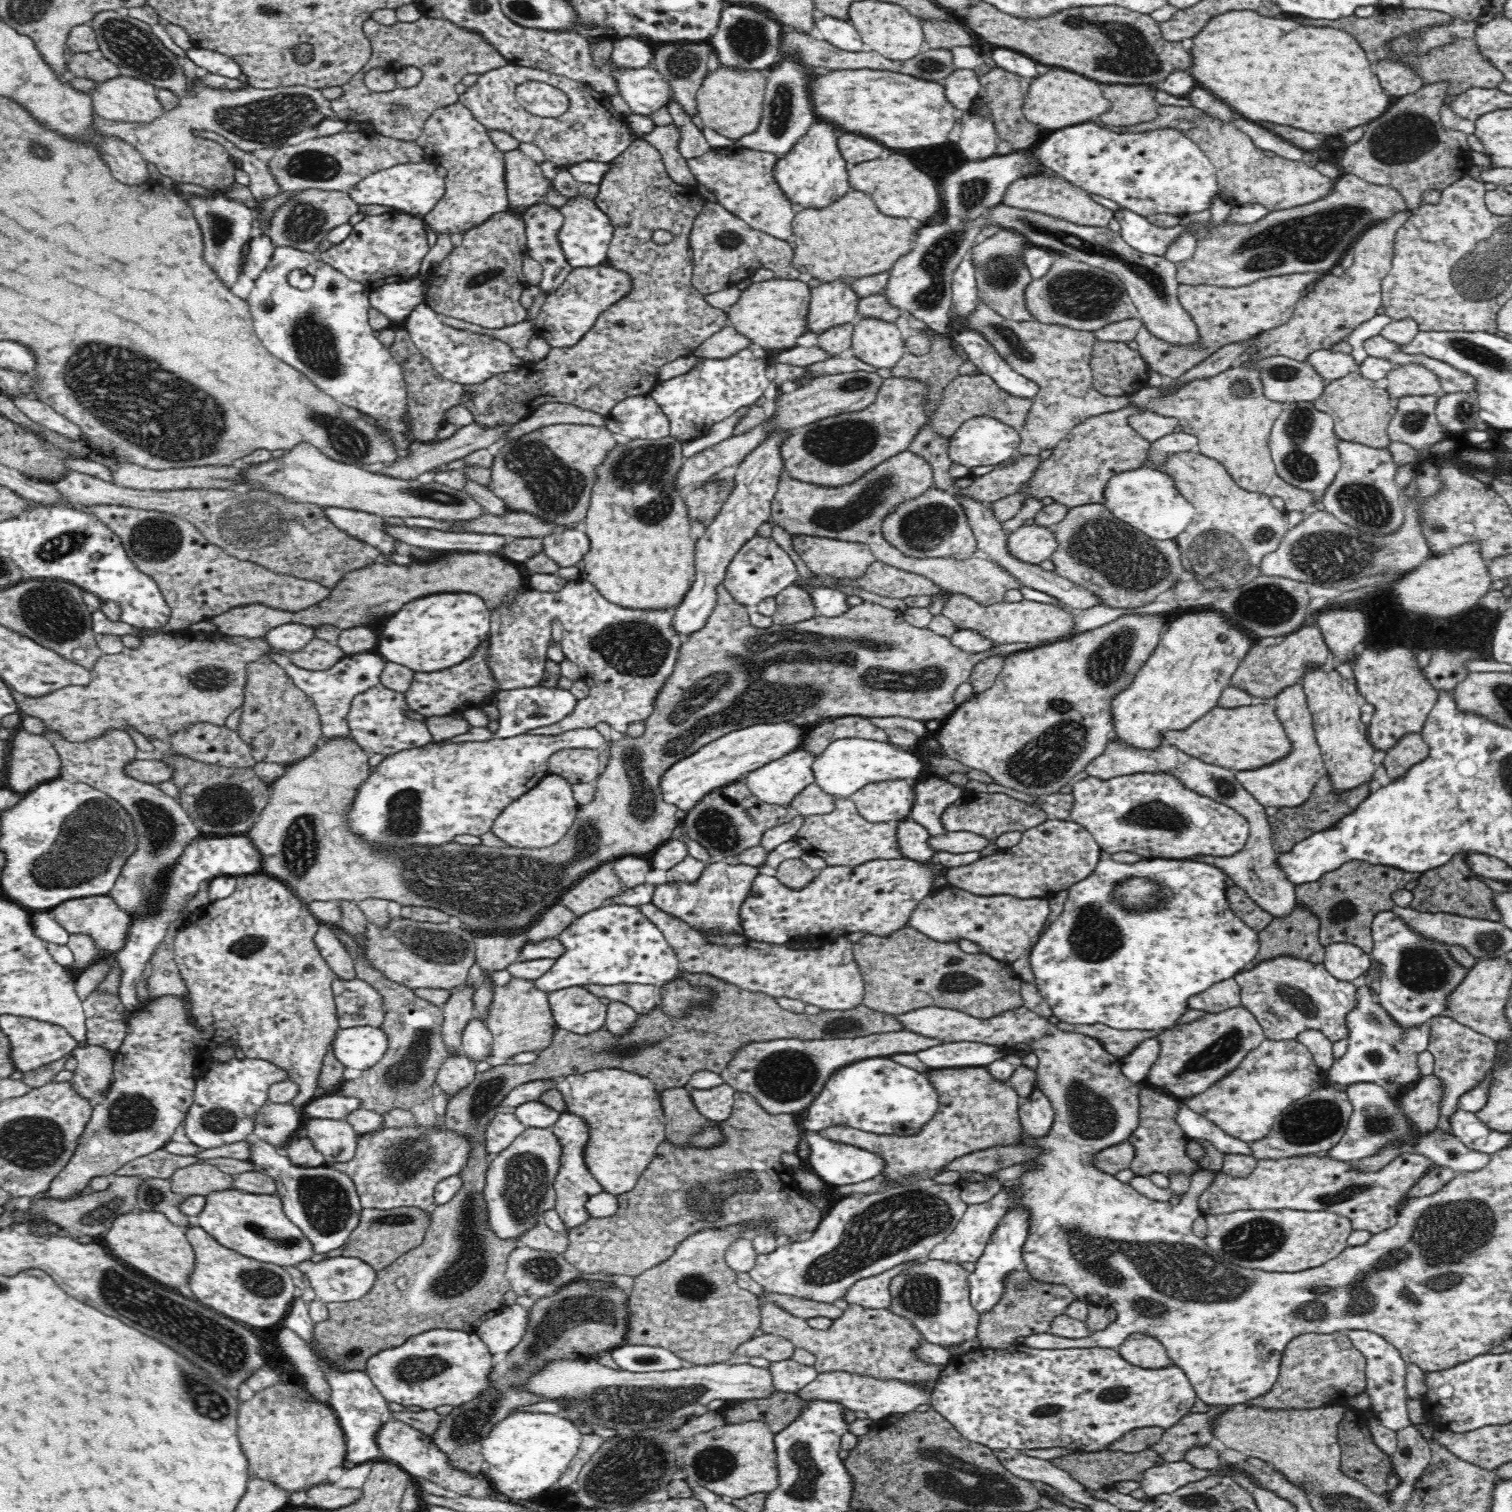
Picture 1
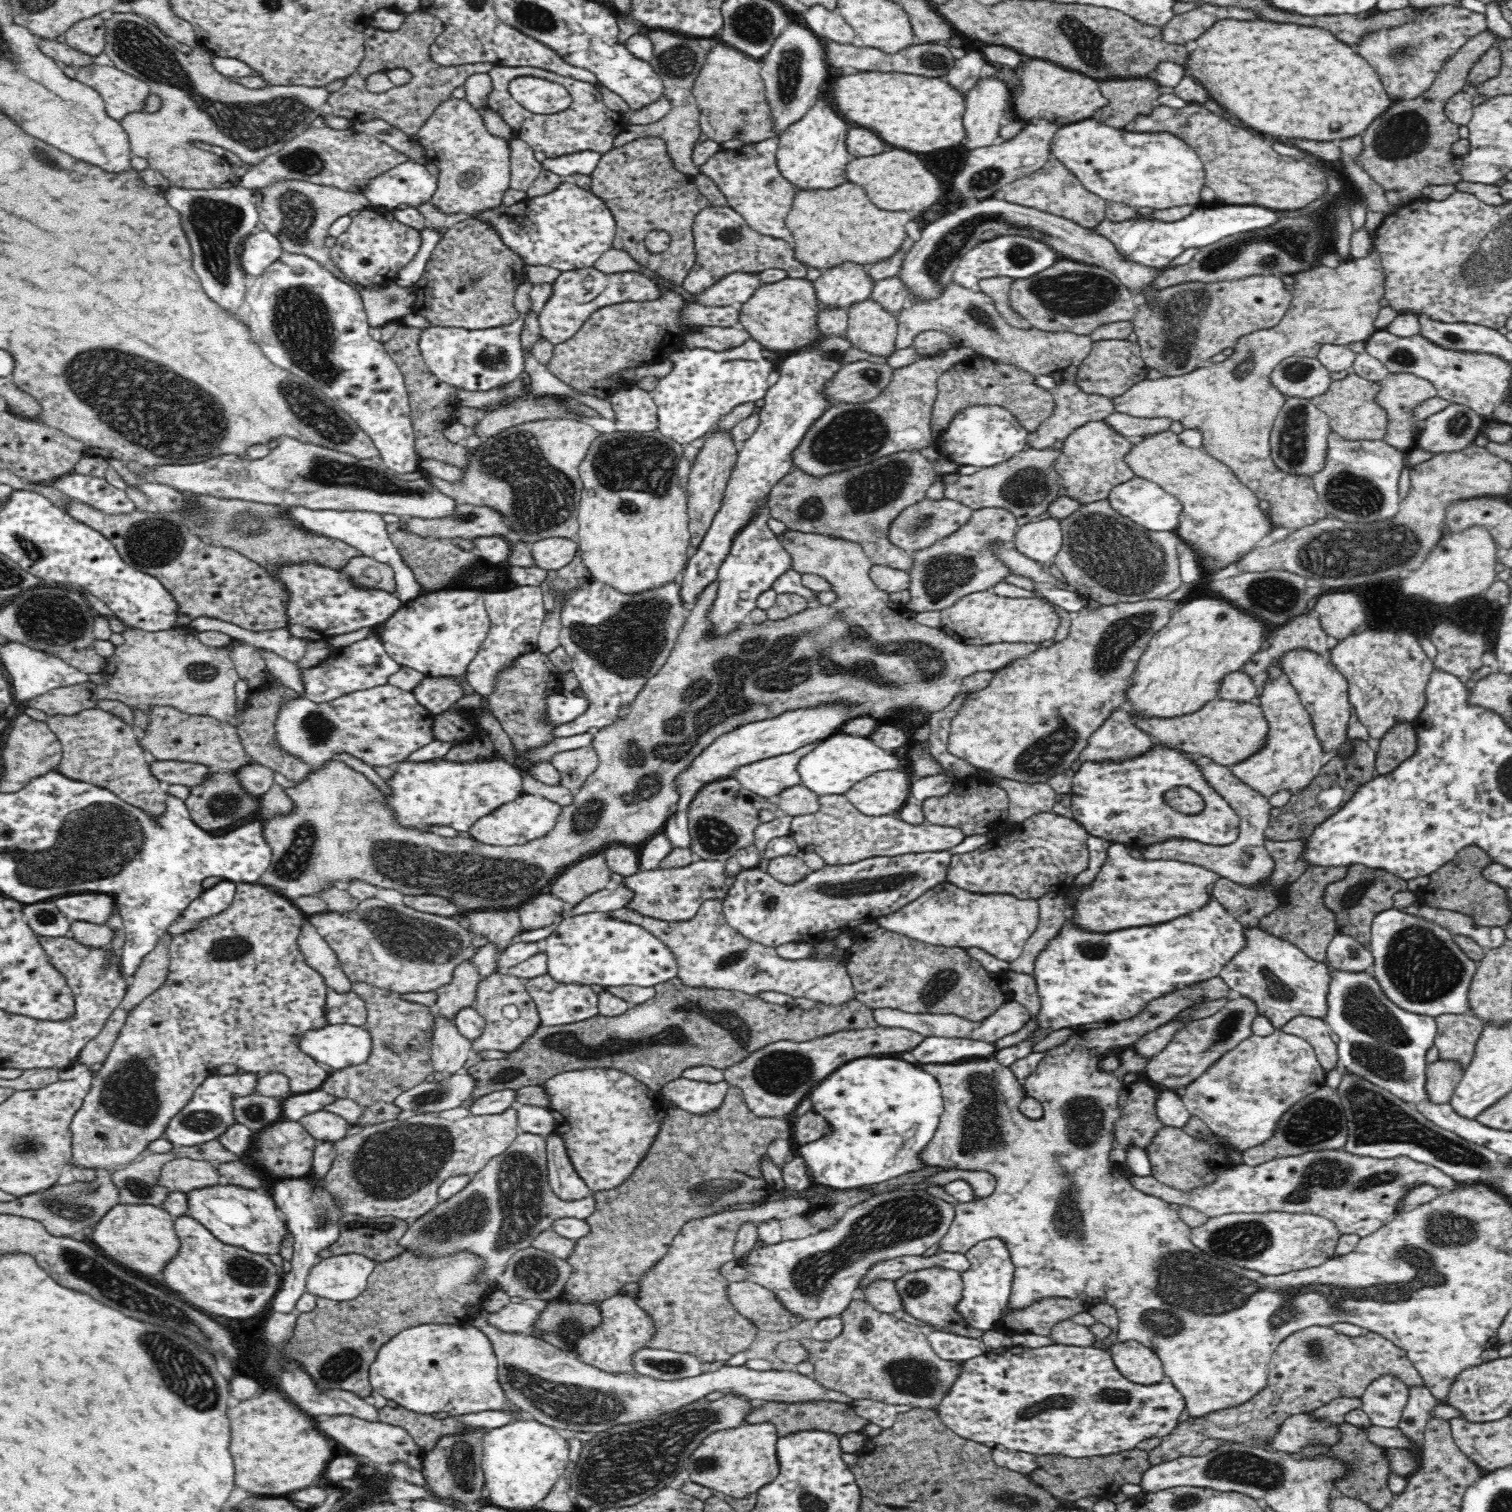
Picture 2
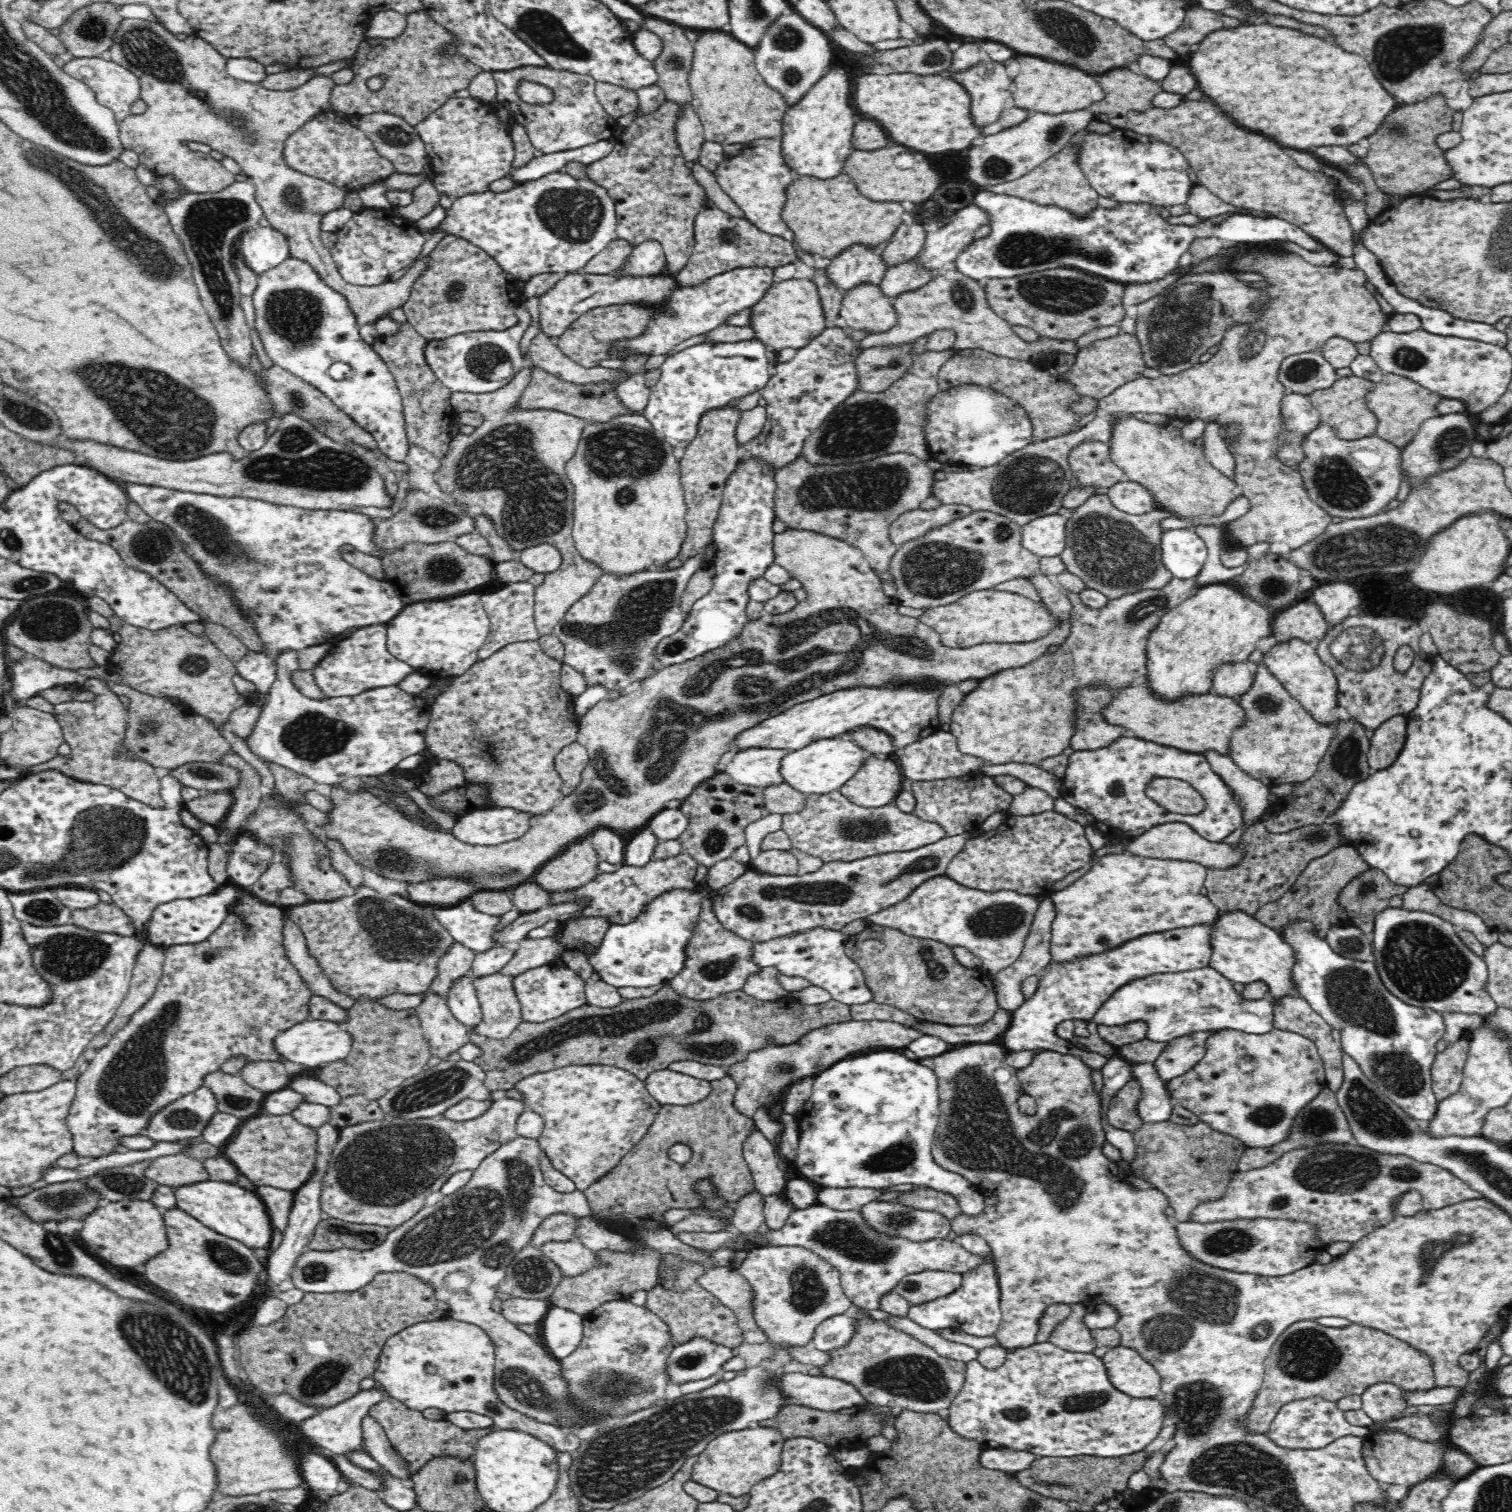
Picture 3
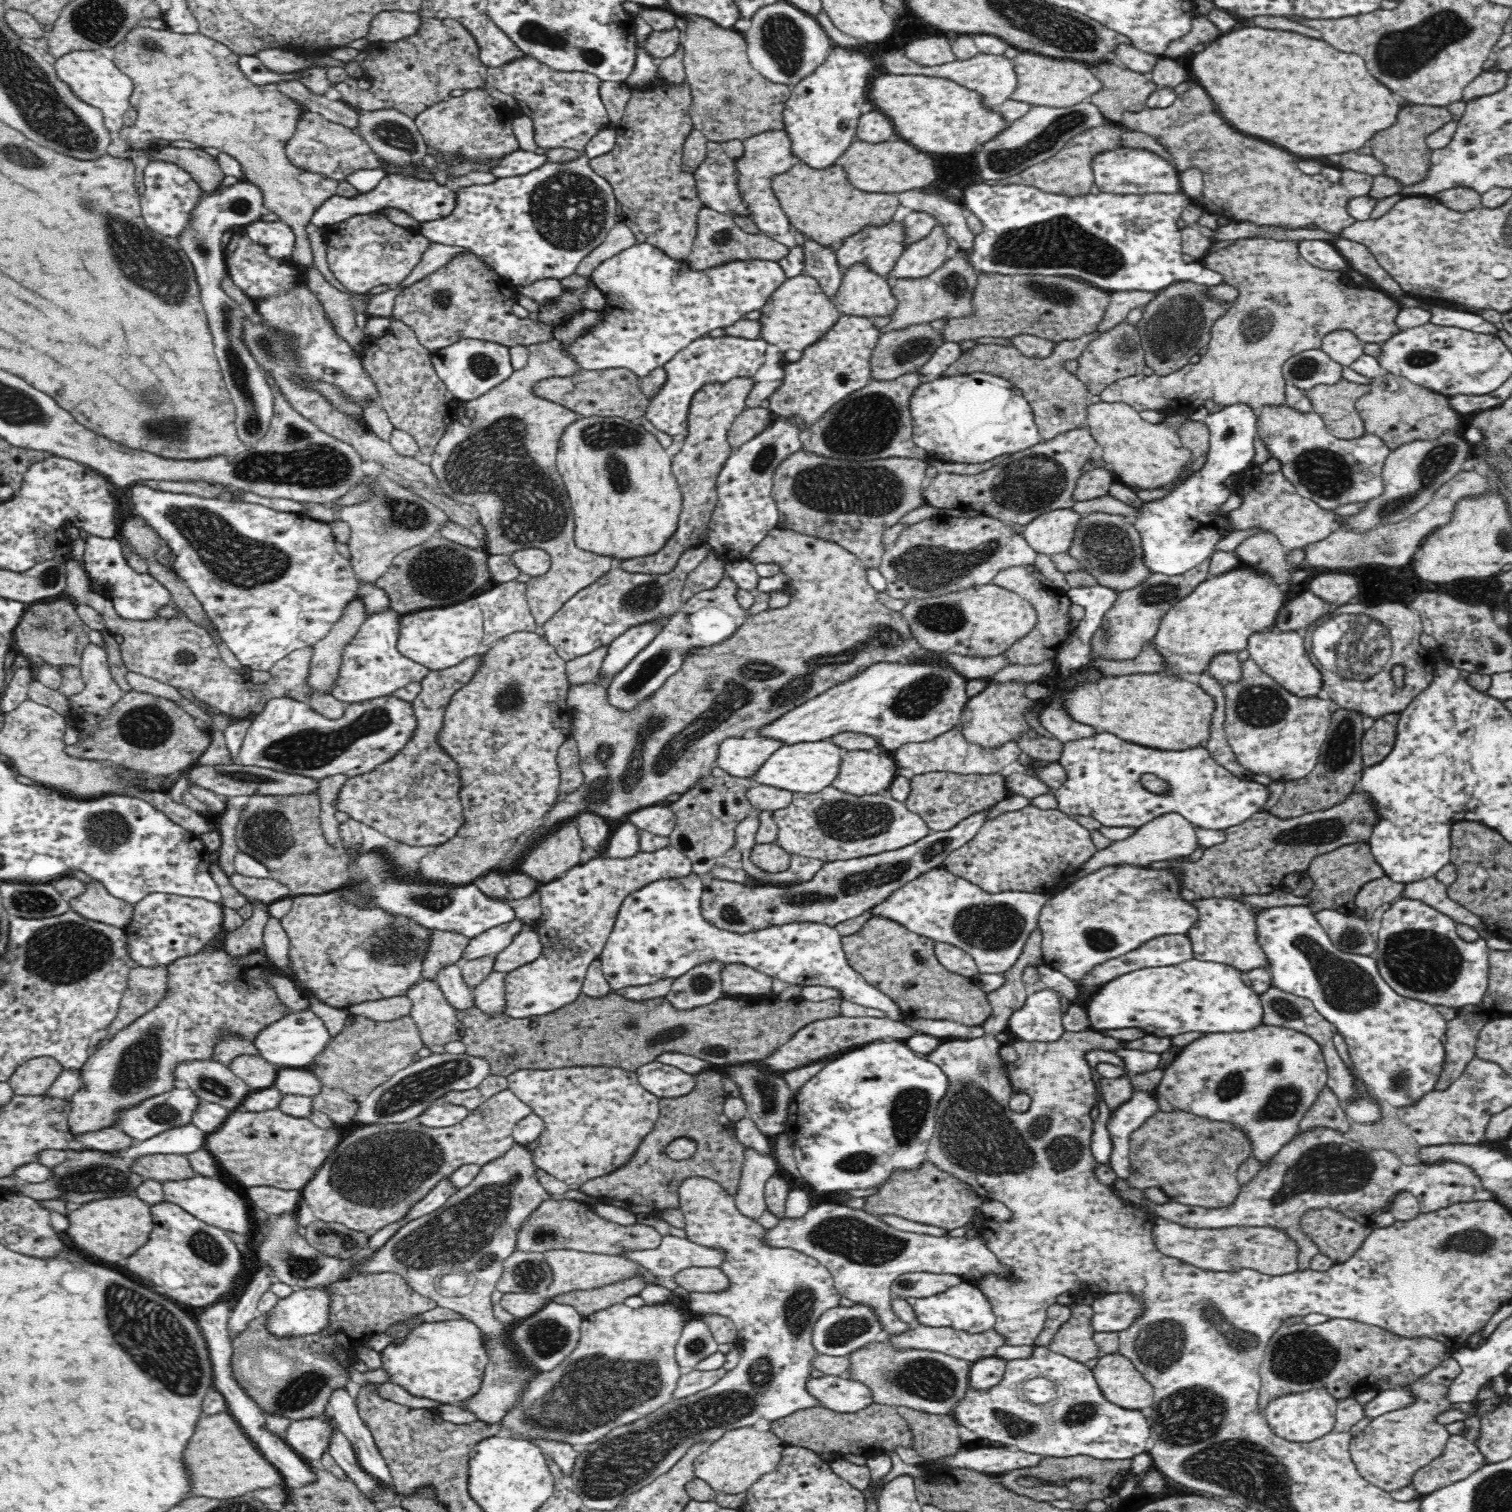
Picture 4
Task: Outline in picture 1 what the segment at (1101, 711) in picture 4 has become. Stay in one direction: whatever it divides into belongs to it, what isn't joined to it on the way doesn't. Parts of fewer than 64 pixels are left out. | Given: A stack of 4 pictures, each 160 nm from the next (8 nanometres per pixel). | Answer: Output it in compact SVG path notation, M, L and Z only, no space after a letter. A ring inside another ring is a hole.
M1244 705L1236 708L1214 707L1183 731L1163 734L1164 742L1175 746L1203 762L1232 769L1234 772L1260 770L1288 758L1291 751L1282 721L1278 718L1276 705Z

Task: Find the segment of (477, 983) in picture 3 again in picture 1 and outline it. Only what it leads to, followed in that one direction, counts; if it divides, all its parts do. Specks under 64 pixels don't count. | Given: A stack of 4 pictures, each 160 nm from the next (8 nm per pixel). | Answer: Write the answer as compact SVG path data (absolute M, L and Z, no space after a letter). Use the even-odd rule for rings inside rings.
M513 978L506 986L496 985L493 989L494 998L485 1020L494 1044L488 1063L494 1067L510 1065L512 1057L521 1052L540 1052L552 1045L558 1026L550 1008L549 993L538 990L533 981L523 978Z

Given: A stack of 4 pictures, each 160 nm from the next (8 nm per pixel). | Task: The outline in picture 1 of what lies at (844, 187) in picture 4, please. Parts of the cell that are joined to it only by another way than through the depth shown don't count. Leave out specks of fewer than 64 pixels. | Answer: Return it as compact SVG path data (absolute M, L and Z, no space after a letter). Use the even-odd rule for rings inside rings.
M850 190L844 197L824 209L798 209L793 220L793 233L796 235L796 249L793 250L794 268L810 274L812 278L824 284L829 284L834 280L858 280L889 271L898 258L914 248L913 237L917 233L917 225L907 218L887 217L879 211L869 194Z

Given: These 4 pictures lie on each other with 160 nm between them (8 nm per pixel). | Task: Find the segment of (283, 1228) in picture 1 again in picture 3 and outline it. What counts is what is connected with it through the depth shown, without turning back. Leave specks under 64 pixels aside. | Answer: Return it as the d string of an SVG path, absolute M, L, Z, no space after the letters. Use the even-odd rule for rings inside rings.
M208 1179L175 1188L177 1207L197 1218L204 1226L227 1238L234 1238L248 1249L269 1249L274 1232L270 1215L257 1192L237 1184Z

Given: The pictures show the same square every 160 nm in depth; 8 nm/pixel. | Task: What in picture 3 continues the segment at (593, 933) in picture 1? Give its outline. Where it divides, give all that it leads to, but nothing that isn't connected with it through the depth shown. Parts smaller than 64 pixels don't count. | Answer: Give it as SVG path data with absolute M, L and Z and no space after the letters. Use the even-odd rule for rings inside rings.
M683 892L664 894L652 904L652 909L629 923L610 924L600 944L562 944L562 952L570 951L585 956L598 976L616 988L664 985L682 968L686 960L685 946L690 940L690 922L698 920L702 900L706 894Z

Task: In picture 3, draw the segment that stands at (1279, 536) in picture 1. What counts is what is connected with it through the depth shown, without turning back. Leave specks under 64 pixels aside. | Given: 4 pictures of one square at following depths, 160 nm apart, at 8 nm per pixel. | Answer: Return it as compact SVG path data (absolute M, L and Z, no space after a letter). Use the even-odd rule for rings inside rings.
M1120 418L1114 426L1110 445L1110 456L1119 466L1128 480L1143 484L1154 493L1155 499L1162 508L1175 512L1180 518L1216 518L1222 516L1228 505L1242 496L1240 486L1234 478L1228 478L1221 470L1214 468L1203 453L1203 447L1192 444L1181 435L1181 430L1168 423L1152 425L1136 418Z

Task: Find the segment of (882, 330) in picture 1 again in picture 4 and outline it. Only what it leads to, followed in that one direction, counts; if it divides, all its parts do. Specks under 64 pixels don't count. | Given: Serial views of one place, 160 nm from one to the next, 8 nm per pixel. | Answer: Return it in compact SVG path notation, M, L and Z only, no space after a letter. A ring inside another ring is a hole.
M864 263L852 265L843 274L842 286L832 302L844 316L890 317L896 311L897 301L886 279Z

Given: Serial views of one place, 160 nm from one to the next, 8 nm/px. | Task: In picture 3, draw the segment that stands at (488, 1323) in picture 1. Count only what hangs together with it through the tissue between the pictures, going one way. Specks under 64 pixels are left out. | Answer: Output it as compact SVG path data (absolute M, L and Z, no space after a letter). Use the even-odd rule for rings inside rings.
M511 1297L502 1303L503 1318L510 1321L513 1325L537 1324L546 1317L550 1306L548 1300L525 1299Z

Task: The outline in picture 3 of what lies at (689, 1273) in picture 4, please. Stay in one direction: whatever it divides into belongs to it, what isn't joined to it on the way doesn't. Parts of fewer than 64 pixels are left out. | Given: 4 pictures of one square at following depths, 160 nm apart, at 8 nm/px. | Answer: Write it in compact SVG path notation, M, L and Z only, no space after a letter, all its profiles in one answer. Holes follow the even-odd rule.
M718 1267L708 1269L700 1278L700 1285L718 1301L734 1312L748 1344L760 1344L769 1340L754 1317L754 1289L748 1280L735 1269Z

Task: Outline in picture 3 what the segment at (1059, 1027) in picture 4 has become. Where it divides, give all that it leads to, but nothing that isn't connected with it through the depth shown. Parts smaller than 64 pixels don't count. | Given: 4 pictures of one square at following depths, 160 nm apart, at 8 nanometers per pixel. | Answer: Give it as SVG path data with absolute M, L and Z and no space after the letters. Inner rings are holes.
M1216 920L1202 922L1186 928L1174 928L1161 933L1144 934L1130 938L1114 948L1102 950L1090 956L1074 958L1068 962L1056 962L1051 958L1047 968L1039 976L1037 991L1016 1009L1010 1026L1004 1033L1006 1054L1044 1049L1060 1054L1077 1054L1091 1069L1102 1068L1107 1056L1086 1051L1056 1035L1056 1027L1064 1020L1092 1021L1103 1004L1129 982L1150 975L1186 972L1210 967L1213 956L1212 935Z

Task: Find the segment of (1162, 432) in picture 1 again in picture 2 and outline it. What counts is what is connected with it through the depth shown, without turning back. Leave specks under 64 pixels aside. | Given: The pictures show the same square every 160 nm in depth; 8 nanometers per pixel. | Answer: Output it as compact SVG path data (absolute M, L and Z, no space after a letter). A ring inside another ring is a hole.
M1120 411L1110 414L1105 420L1111 428L1126 438L1145 437L1166 432L1170 428L1170 425L1173 424L1171 419L1137 418L1122 414Z

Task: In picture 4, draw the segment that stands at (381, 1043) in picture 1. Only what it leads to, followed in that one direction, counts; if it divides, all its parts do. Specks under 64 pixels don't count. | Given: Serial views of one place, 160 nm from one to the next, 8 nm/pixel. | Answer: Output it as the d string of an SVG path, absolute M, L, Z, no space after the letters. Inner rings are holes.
M311 1009L300 1012L293 1011L279 1021L269 1024L262 1034L258 1034L256 1042L253 1042L259 1050L259 1056L279 1065L280 1068L302 1069L306 1068L332 1041L330 1030L326 1028L324 1021L316 1016Z

